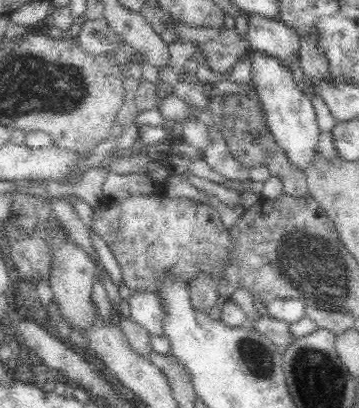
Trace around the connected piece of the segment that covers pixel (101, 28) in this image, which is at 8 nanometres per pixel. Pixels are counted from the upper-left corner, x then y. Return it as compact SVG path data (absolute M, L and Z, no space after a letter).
M102 16L86 20L81 25L80 33L76 37L78 45L92 55L111 53L121 45L122 41L123 37L112 30Z

